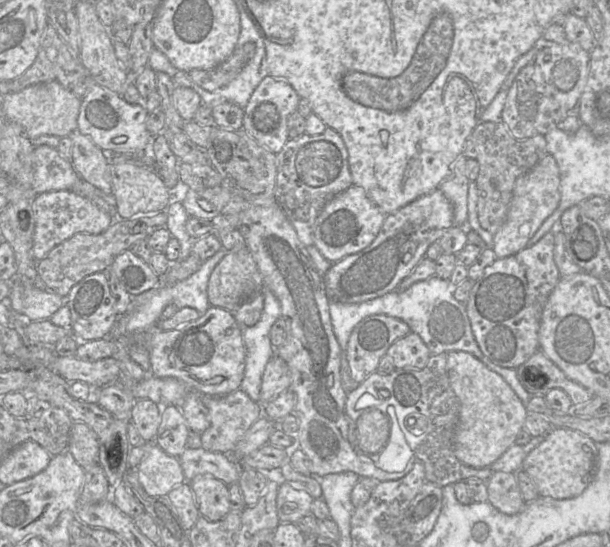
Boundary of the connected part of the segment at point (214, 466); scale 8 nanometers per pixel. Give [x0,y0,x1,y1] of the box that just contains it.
[178,448,240,485]

